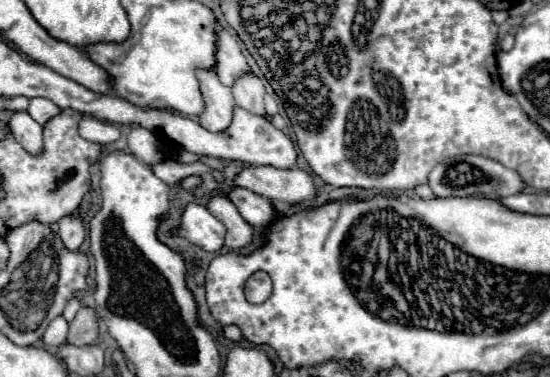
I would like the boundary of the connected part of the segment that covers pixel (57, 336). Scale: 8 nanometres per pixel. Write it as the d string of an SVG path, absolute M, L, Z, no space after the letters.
M57 316L49 322L49 326L43 334L43 342L47 346L61 346L61 344L65 344L65 338L67 338L67 322L63 316Z

